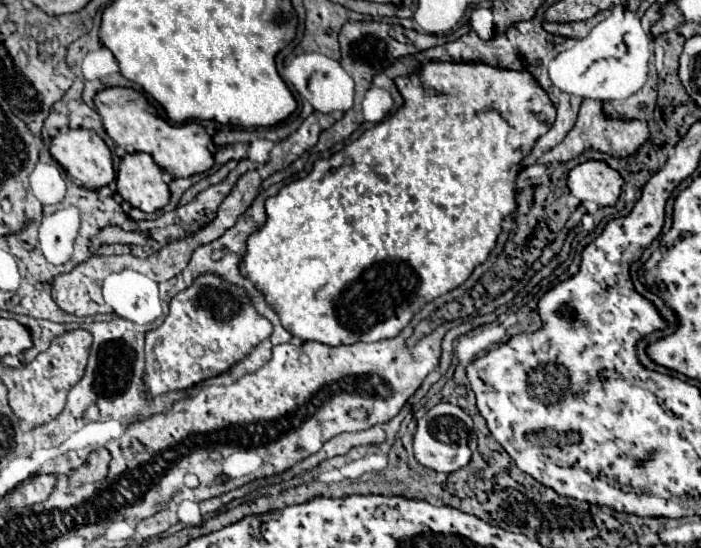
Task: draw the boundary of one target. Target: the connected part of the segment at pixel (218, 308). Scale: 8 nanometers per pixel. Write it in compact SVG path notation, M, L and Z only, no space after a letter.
M205 273L197 277L189 289L173 297L169 315L165 317L165 321L157 329L147 331L145 335L145 363L147 363L145 385L149 389L149 395L161 395L167 391L187 389L227 371L233 363L241 361L255 347L255 343L267 339L271 331L273 331L271 323L253 309L243 289L221 281L213 273Z

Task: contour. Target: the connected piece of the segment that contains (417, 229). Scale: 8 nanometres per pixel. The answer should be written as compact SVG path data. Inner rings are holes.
M427 63L415 73L415 77L397 77L395 83L405 99L403 107L375 127L367 129L357 141L349 143L339 153L329 159L319 159L307 177L285 185L277 195L269 197L265 203L265 225L247 239L247 251L239 263L241 275L253 281L253 285L265 295L267 305L271 305L271 309L279 315L281 325L301 341L317 341L327 347L339 347L397 337L425 303L461 287L473 269L489 257L501 233L503 217L515 211L515 179L521 157L531 153L535 141L549 131L555 119L555 107L527 69L509 71L485 63Z

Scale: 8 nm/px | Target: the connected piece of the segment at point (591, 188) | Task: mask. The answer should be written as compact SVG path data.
M585 161L575 167L575 197L581 203L593 201L599 207L613 207L619 199L621 185L623 185L621 175L617 171L613 171L609 165L605 165L603 161Z

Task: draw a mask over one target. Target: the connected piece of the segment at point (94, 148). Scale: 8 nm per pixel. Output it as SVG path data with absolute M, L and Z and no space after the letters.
M69 129L65 133L59 133L51 141L51 155L67 171L67 175L73 177L85 189L99 189L103 185L109 185L115 179L111 151L109 151L105 141L95 131L89 131L89 129Z

